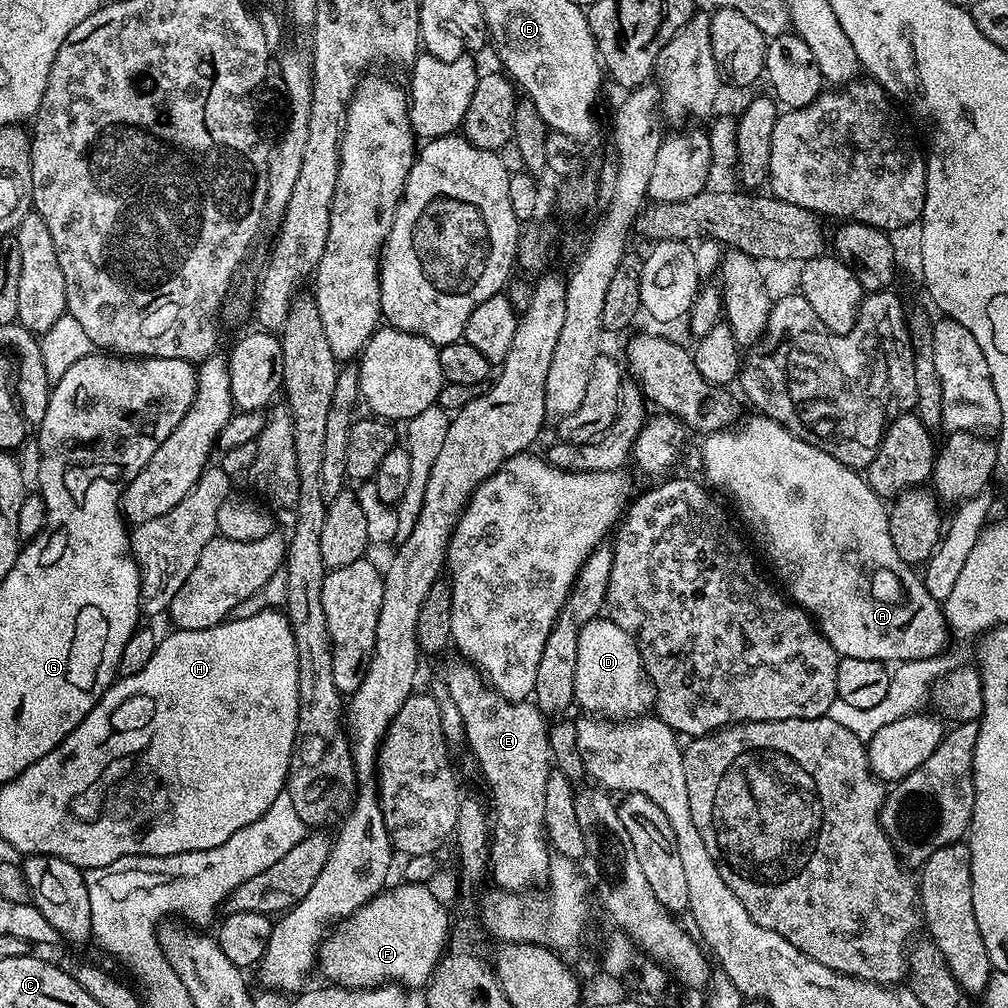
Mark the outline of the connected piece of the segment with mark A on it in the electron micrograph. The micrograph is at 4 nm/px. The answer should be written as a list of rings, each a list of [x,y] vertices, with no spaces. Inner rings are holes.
[[[752,414],[752,417],[746,420],[737,423],[735,427],[725,427],[723,432],[713,432],[703,437],[704,449],[700,452],[700,460],[704,463],[705,477],[703,476],[703,479],[713,489],[725,488],[728,491],[729,498],[736,503],[736,508],[740,511],[741,518],[748,523],[749,530],[764,543],[764,548],[768,551],[769,562],[776,567],[777,574],[784,579],[784,584],[788,587],[787,595],[814,618],[820,631],[830,642],[830,646],[834,646],[837,657],[849,656],[885,662],[903,662],[905,660],[929,660],[931,656],[941,655],[948,644],[948,636],[950,637],[943,607],[939,601],[929,595],[923,579],[917,573],[915,576],[912,573],[915,571],[909,570],[898,558],[894,550],[894,542],[890,538],[885,501],[876,495],[875,490],[868,485],[867,479],[857,469],[847,468],[845,464],[838,462],[838,458],[830,458],[830,454],[818,450],[818,446],[810,446],[802,442],[794,434],[790,434],[790,430],[786,430],[768,416]]]

